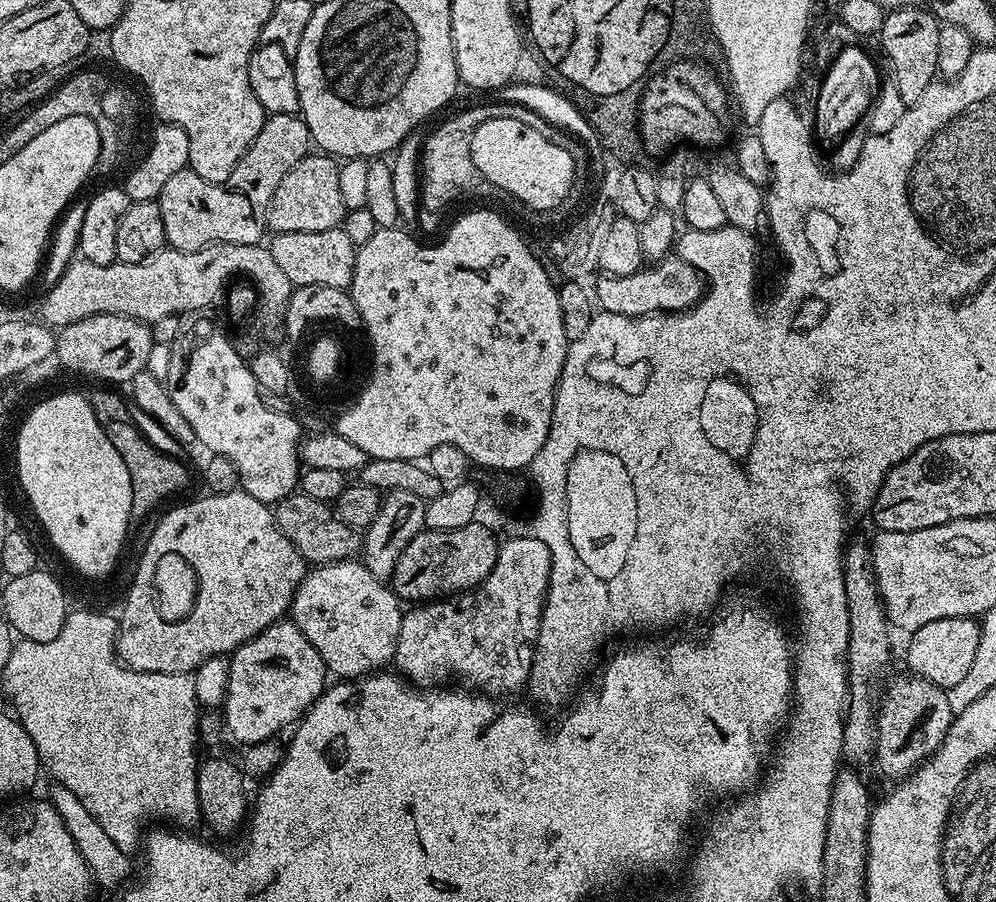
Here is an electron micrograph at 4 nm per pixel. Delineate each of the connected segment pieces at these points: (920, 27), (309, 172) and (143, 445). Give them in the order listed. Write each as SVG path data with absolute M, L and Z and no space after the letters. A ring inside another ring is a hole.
M922 8L891 9L885 15L878 33L878 40L881 40L882 48L892 66L892 79L898 82L898 94L906 108L922 98L926 86L933 83L937 75L938 34L941 25L931 11L924 11Z
M309 154L303 156L290 170L286 170L286 178L278 182L278 190L268 203L266 228L275 234L314 234L318 230L330 230L341 227L344 223L345 207L338 194L337 161L328 154Z
M131 419L126 422L110 422L104 425L106 438L110 438L114 450L126 462L126 471L130 474L130 490L132 491L132 505L130 506L130 522L128 523L129 533L136 534L140 523L163 502L167 496L172 496L188 480L189 469L183 459L175 460L167 456L160 448L155 448L142 433L134 426ZM184 464L185 468L184 469ZM188 471L188 472L187 472Z

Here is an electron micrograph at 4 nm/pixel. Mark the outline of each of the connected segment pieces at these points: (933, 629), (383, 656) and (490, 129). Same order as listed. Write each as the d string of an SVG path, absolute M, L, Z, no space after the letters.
M970 616L938 618L938 622L926 622L926 626L915 629L908 640L908 664L913 673L923 680L934 682L934 686L945 690L958 686L970 671L974 654L978 654L980 641L979 619Z
M356 558L321 564L305 571L304 581L292 595L290 619L298 625L304 637L318 650L325 669L341 681L370 676L387 669L393 663L398 642L398 630L404 617L402 601L385 581L374 578L363 562Z
M519 116L490 118L478 126L472 135L472 157L477 173L484 176L496 188L505 192L505 197L520 200L525 209L533 213L547 212L570 194L576 164L554 142L546 142L538 130L522 122Z

